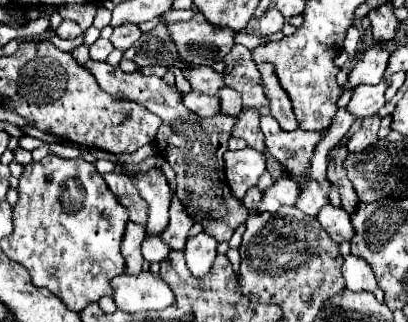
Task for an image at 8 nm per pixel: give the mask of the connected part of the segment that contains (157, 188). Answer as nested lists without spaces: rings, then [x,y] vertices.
[[[157,169],[149,173],[135,173],[135,183],[139,183],[139,191],[149,205],[147,213],[147,235],[159,237],[169,225],[169,201],[171,191],[165,181],[165,175]]]

